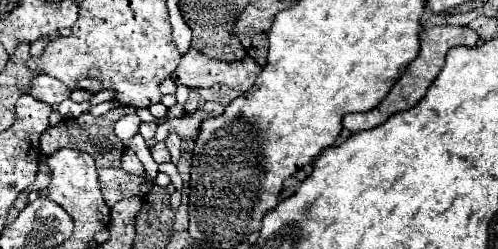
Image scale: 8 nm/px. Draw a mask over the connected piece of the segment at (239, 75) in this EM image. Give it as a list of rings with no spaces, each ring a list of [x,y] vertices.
[[[190,47],[182,55],[176,71],[170,77],[176,85],[186,85],[188,89],[212,87],[220,83],[238,91],[248,91],[254,85],[260,71],[262,67],[254,57],[244,57],[240,61],[224,63],[224,61],[204,57],[198,49]]]

